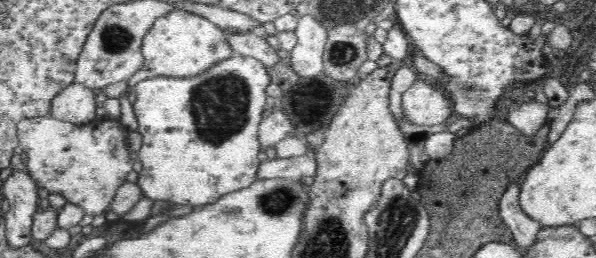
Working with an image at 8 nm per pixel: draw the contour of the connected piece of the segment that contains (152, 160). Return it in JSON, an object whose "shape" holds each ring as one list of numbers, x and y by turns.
{"shape":[[235,54,196,77,152,76,131,85,132,93,136,94,131,103,139,124,136,131,142,134,137,184,143,195,153,202,161,200,196,208,214,203,219,197,248,187,256,180,258,155,263,151,257,140,257,129,265,111,268,85,270,75,262,63]]}

